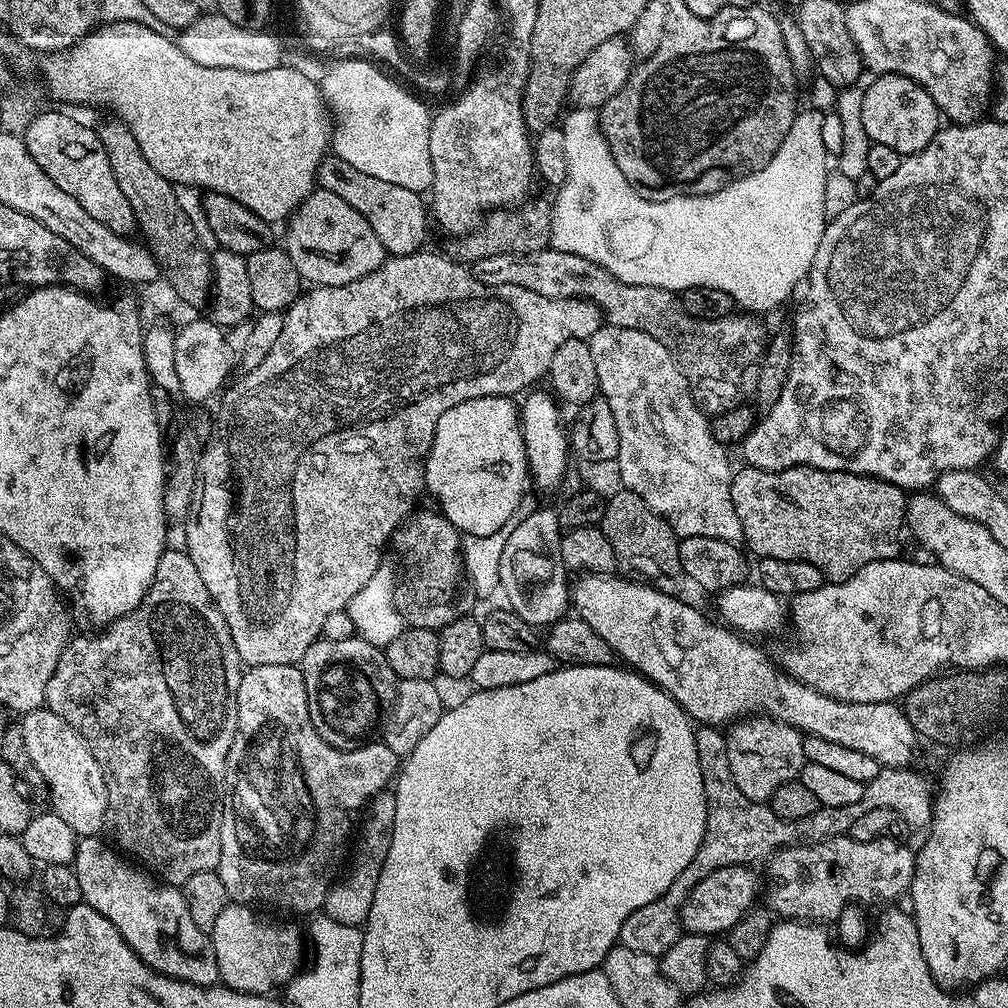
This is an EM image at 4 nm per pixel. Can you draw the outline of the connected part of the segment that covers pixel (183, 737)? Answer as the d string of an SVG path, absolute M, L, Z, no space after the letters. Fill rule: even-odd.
M166 550L158 562L158 570L154 574L152 584L142 602L132 612L125 614L121 620L115 620L99 630L93 636L73 635L62 650L62 658L58 658L58 666L46 686L46 707L61 716L70 726L82 734L82 738L90 746L98 766L106 778L108 791L108 809L104 819L107 835L112 835L111 843L121 853L135 858L145 869L151 870L163 883L182 886L194 874L211 872L220 867L220 843L222 842L222 818L224 817L224 801L226 799L226 770L230 746L234 742L234 734L238 726L238 686L242 675L242 661L234 646L234 638L230 638L230 630L226 626L226 618L216 609L210 598L210 590L206 590L206 582L198 575L198 569L188 556L187 551L172 552Z

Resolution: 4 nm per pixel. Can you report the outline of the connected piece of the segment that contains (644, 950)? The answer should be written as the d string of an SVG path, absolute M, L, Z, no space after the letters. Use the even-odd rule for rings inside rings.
M697 727L696 745L708 803L706 834L702 838L702 846L698 846L698 854L694 854L690 866L686 866L686 870L674 878L670 890L666 890L666 894L654 902L642 906L642 910L634 910L634 914L622 922L619 943L630 950L638 950L638 954L650 954L659 958L666 950L670 950L670 946L674 946L674 942L682 935L680 908L690 890L694 890L702 878L714 874L714 870L722 866L755 865L755 860L763 861L771 857L772 853L795 846L807 837L804 836L808 832L807 823L778 818L767 803L746 798L746 794L738 790L734 774L730 774L730 758L726 758L726 736L719 727Z

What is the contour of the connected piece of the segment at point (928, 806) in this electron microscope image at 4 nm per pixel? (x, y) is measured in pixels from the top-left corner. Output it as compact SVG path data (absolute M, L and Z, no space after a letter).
M881 767L880 773L870 783L865 784L862 799L854 802L854 806L820 808L814 820L815 823L820 823L821 837L831 838L851 833L854 822L858 822L858 818L862 818L862 814L866 814L870 810L878 810L879 808L894 810L894 814L901 816L913 829L927 829L932 823L934 788L933 785L928 785L918 773L912 771L909 767Z

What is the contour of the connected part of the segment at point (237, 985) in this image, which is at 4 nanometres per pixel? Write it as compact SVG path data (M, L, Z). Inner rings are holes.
M229 903L210 930L210 939L218 959L219 981L225 987L269 995L299 973L303 965L302 938L294 925L274 922L256 912L249 905Z

